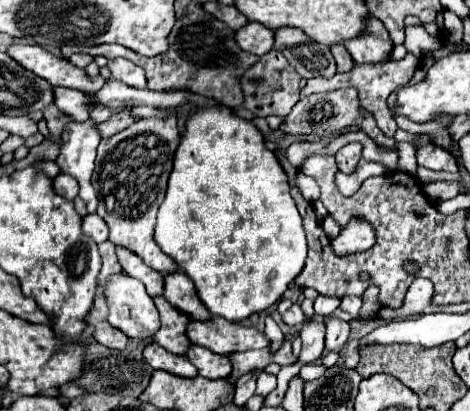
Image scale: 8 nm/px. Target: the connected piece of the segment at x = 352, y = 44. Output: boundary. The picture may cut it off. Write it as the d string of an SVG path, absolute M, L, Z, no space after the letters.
M374 16L368 22L368 32L364 36L358 36L344 44L354 62L358 64L374 64L374 62L386 62L392 54L392 40L386 34L386 28L382 22L378 22Z

